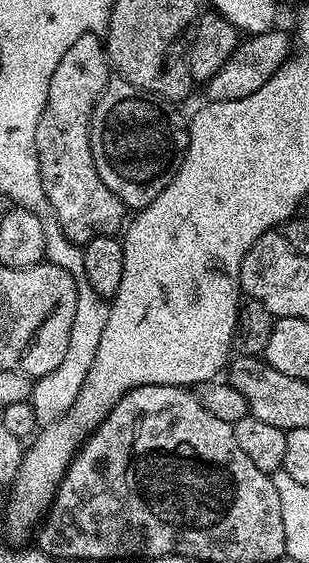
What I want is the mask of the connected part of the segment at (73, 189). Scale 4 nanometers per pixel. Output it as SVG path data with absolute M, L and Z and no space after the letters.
M94 33L78 37L51 73L47 105L43 105L43 117L39 117L39 129L35 129L35 149L47 201L51 201L63 233L71 242L82 245L95 237L116 236L127 223L125 203L103 185L89 144L91 113L110 78L111 64L102 36Z

